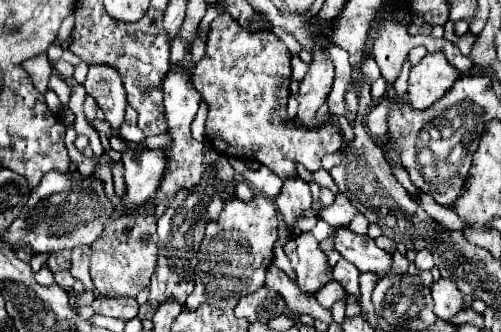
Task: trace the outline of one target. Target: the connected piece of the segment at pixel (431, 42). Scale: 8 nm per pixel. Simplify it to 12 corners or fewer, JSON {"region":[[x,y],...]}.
{"region":[[397,18],[379,20],[373,56],[391,84],[415,46],[445,52],[459,72],[475,66],[445,38],[411,34]]}

